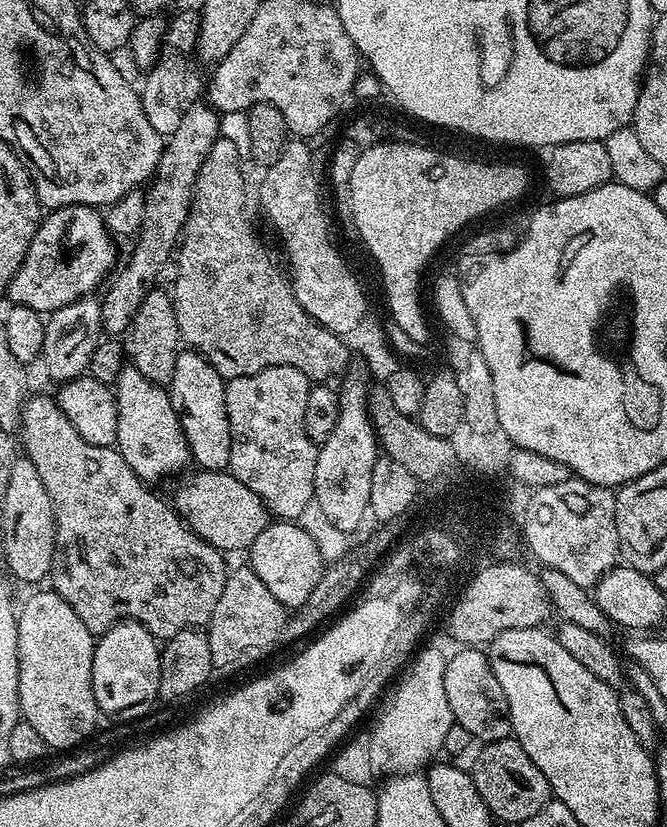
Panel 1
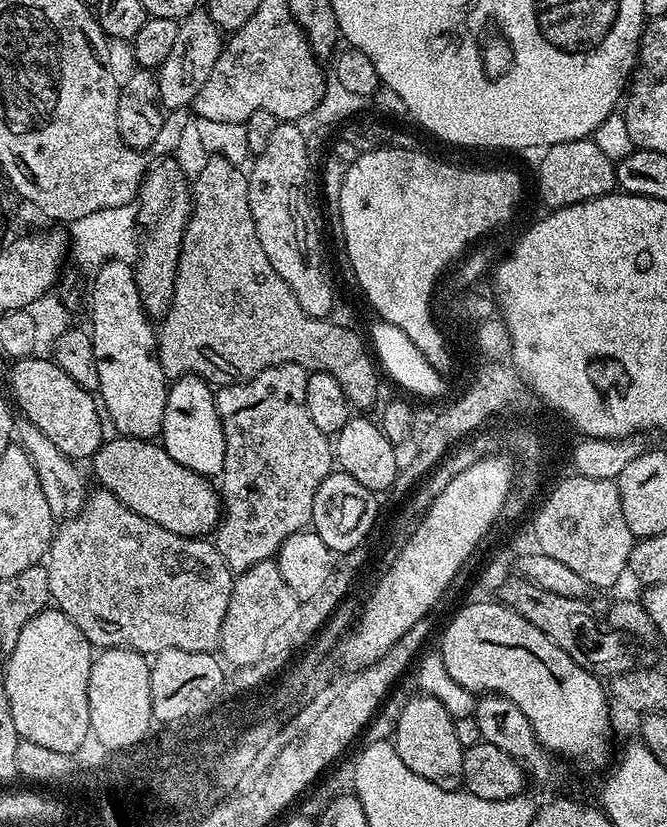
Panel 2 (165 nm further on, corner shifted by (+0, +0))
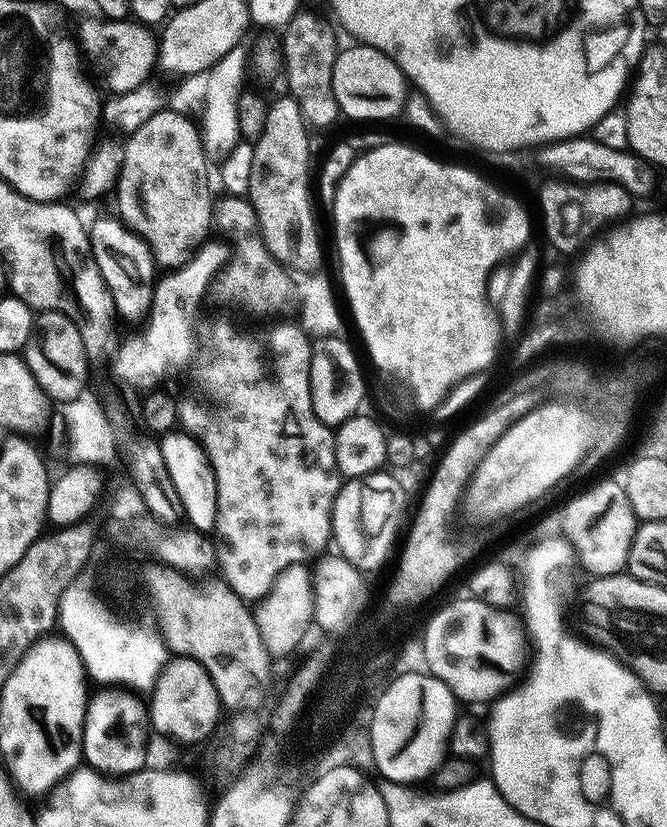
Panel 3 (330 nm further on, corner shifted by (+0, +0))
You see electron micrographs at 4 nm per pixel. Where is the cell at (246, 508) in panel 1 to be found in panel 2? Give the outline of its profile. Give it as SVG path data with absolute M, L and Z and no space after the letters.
M117 435L116 440L105 439L93 456L90 457L92 472L101 489L114 494L130 510L142 514L142 518L150 518L158 526L170 530L174 534L204 538L219 525L222 515L222 496L211 479L186 466L182 462L174 462L163 446L152 440L135 440L129 436Z

